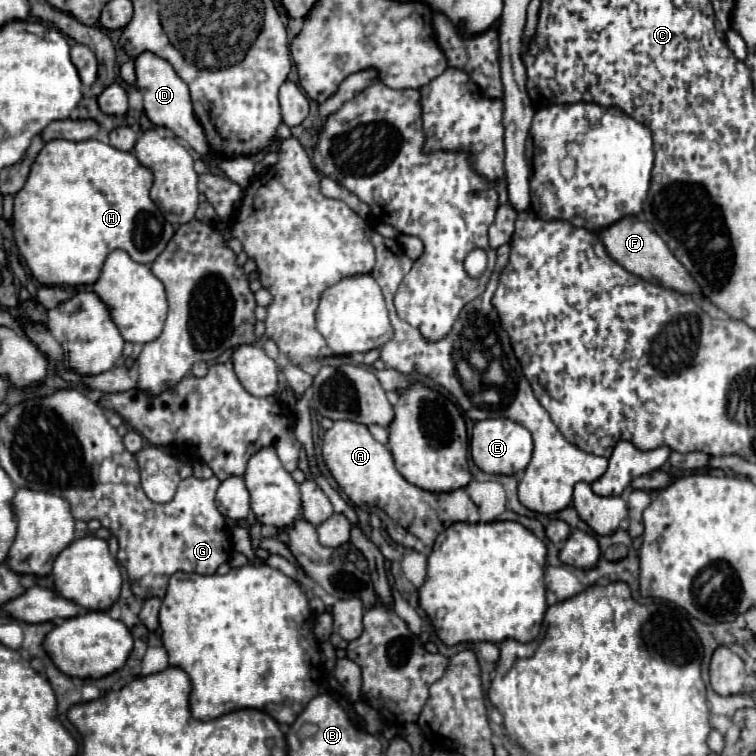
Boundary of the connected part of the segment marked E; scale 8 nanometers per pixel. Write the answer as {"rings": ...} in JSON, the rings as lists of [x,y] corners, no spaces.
{"rings":[[[486,419],[478,421],[474,425],[474,431],[470,438],[470,456],[472,461],[486,473],[502,473],[502,475],[514,475],[518,471],[524,471],[532,457],[532,435],[522,425],[510,421],[510,419]]]}

